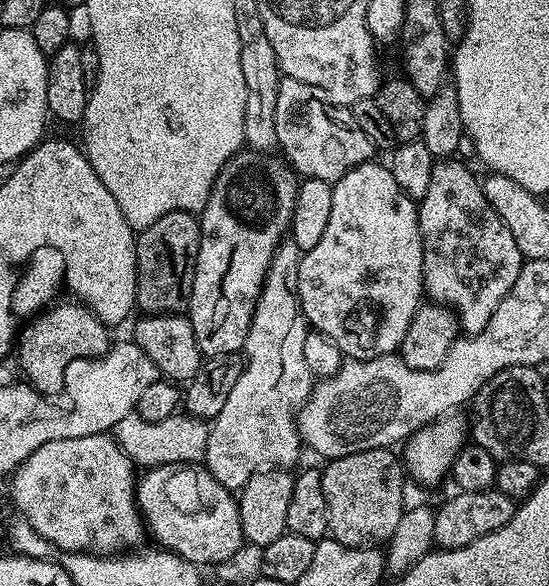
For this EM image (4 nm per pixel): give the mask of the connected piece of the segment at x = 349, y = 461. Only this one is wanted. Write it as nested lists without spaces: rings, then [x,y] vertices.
[[[391,448],[371,449],[370,451],[354,451],[354,455],[342,455],[331,458],[328,466],[323,466],[322,495],[326,495],[326,511],[328,512],[328,531],[331,540],[342,543],[348,549],[367,549],[380,547],[394,535],[394,527],[398,527],[398,519],[402,519],[406,508],[404,502],[404,481],[406,470],[401,458],[392,454]]]

